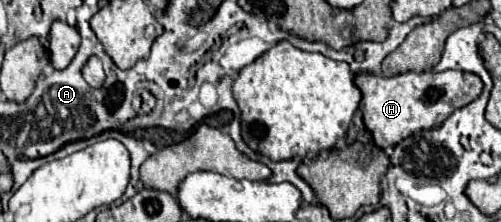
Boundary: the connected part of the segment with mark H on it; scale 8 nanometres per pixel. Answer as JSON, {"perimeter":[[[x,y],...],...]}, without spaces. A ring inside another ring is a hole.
{"perimeter":[[[423,71],[423,73],[401,73],[397,77],[377,77],[371,73],[355,75],[355,85],[361,91],[361,113],[363,123],[371,131],[377,147],[385,149],[397,145],[409,135],[439,127],[455,109],[471,103],[483,91],[483,83],[475,73],[467,71]]]}

